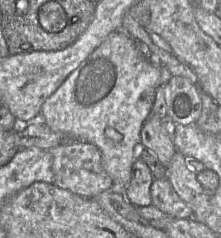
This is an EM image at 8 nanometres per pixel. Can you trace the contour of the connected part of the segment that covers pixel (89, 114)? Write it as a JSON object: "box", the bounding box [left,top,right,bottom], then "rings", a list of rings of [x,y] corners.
{"box":[41,30,165,195],"rings":[[[124,30],[116,31],[111,33],[47,98],[42,105],[41,114],[44,123],[54,131],[73,141],[88,142],[97,146],[101,152],[103,168],[113,181],[113,188],[124,190],[125,195],[134,162],[144,147],[140,144],[141,129],[151,115],[156,90],[165,78],[163,67],[157,61],[147,58],[140,51],[135,39]]]}

